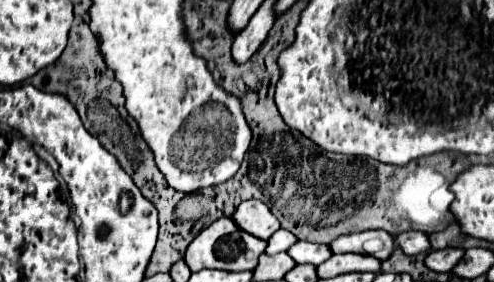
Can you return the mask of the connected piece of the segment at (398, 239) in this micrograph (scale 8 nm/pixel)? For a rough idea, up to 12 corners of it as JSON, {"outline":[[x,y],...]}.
{"outline":[[425,233],[395,235],[395,245],[409,257],[429,253]]}

